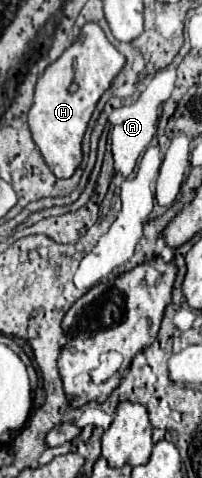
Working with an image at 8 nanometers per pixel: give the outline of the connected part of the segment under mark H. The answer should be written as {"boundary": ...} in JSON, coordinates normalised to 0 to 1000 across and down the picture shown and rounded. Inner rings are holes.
{"boundary":[[[465,46],[426,50],[386,84],[277,126],[218,155],[188,163],[168,218],[139,234],[139,264],[178,310],[198,314],[218,339],[277,372],[347,372],[406,339],[406,289],[426,264],[455,247],[455,234],[515,197],[545,184],[564,159],[604,146],[624,121],[535,88],[505,59]],[[376,172],[386,188],[347,192],[347,176]]]}

